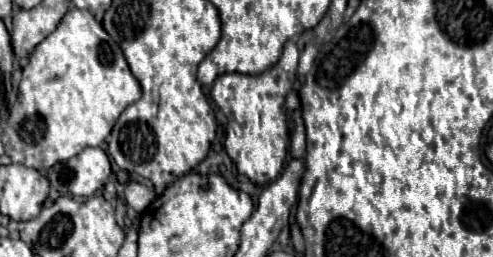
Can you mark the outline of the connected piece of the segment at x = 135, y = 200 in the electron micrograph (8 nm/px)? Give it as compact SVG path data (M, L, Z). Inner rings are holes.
M128 182L124 188L124 198L128 202L128 206L132 206L138 214L144 212L148 208L148 204L156 198L152 190L148 190L146 186L138 184L138 182Z

